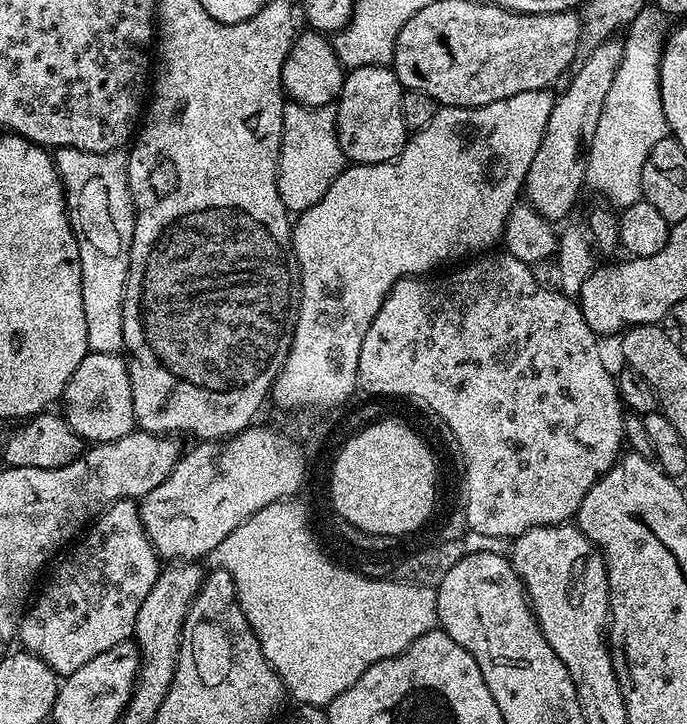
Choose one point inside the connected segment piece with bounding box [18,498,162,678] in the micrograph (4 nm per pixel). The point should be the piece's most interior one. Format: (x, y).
(91, 602)

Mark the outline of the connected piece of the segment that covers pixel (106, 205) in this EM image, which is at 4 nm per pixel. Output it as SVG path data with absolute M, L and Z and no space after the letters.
M57 148L54 152L56 169L60 171L60 181L64 184L64 198L68 201L68 220L78 242L78 254L82 266L82 311L86 314L86 342L89 352L98 354L120 354L124 352L124 331L122 330L122 310L124 309L124 283L128 277L130 266L130 246L134 238L134 222L136 221L136 207L132 205L132 195L128 185L128 152L117 150L114 152L87 152L77 148Z

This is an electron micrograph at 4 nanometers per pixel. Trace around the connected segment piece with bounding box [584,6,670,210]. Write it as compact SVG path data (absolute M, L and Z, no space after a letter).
M655 6L641 8L630 21L622 62L618 62L614 82L606 94L606 106L602 106L602 118L598 118L598 130L594 130L594 138L588 147L585 185L605 196L609 205L620 210L642 198L642 166L646 166L650 150L670 136L660 93L660 59L664 56L664 42L669 31L669 17Z

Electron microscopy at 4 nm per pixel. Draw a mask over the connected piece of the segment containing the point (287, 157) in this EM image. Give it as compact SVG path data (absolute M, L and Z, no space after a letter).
M291 102L284 105L284 125L282 126L282 142L280 143L280 157L278 158L278 166L276 167L276 181L278 182L278 198L282 198L282 202L287 206L289 213L299 214L310 210L310 206L314 206L322 198L322 194L326 194L326 190L330 190L330 182L334 182L334 178L338 178L338 174L344 171L346 161L344 151L336 137L336 110L332 104L323 104L322 106L302 106Z

